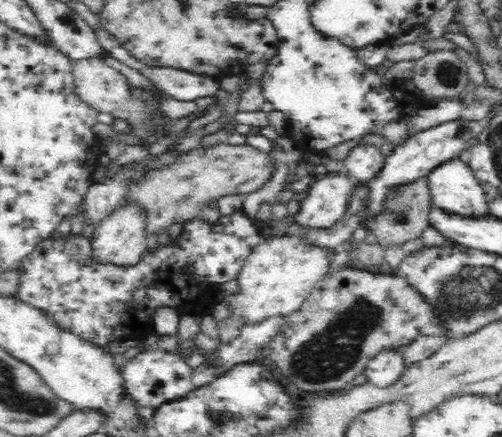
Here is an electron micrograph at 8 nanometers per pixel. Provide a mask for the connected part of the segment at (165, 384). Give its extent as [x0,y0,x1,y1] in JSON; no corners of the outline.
[122,336,203,410]

